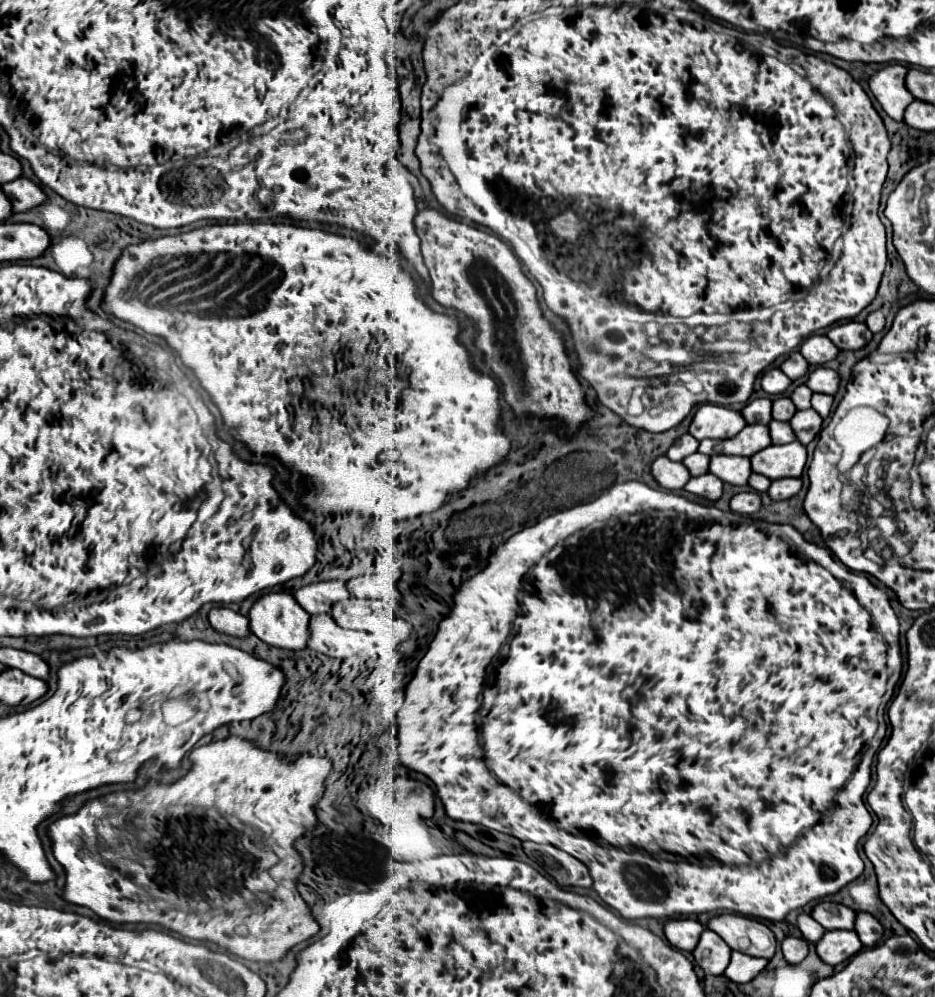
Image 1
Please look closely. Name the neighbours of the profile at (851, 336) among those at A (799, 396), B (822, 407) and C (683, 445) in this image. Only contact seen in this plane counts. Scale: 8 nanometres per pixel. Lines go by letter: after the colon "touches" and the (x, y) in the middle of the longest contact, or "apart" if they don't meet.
A: apart
B: apart
C: apart

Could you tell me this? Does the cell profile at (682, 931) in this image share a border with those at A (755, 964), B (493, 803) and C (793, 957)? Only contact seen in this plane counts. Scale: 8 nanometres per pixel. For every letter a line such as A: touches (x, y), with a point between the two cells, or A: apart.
A: apart
B: touches (680, 916)
C: apart

